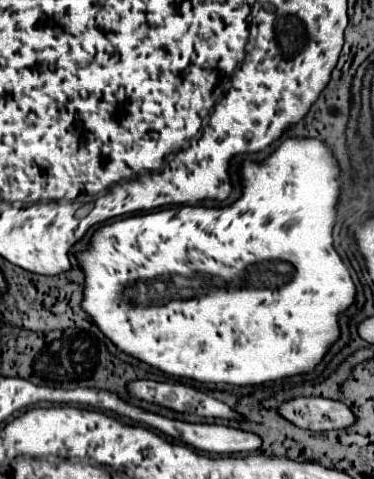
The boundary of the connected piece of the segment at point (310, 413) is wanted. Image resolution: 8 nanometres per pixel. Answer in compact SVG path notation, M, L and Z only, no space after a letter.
M298 396L280 404L276 410L284 420L312 432L338 430L354 422L354 414L342 402L328 398Z

